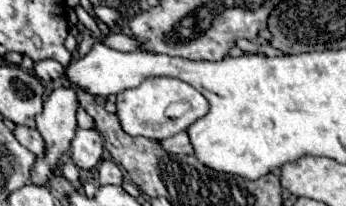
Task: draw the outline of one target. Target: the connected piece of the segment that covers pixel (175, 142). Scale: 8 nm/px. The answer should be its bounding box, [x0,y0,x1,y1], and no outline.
[160,132,192,154]

